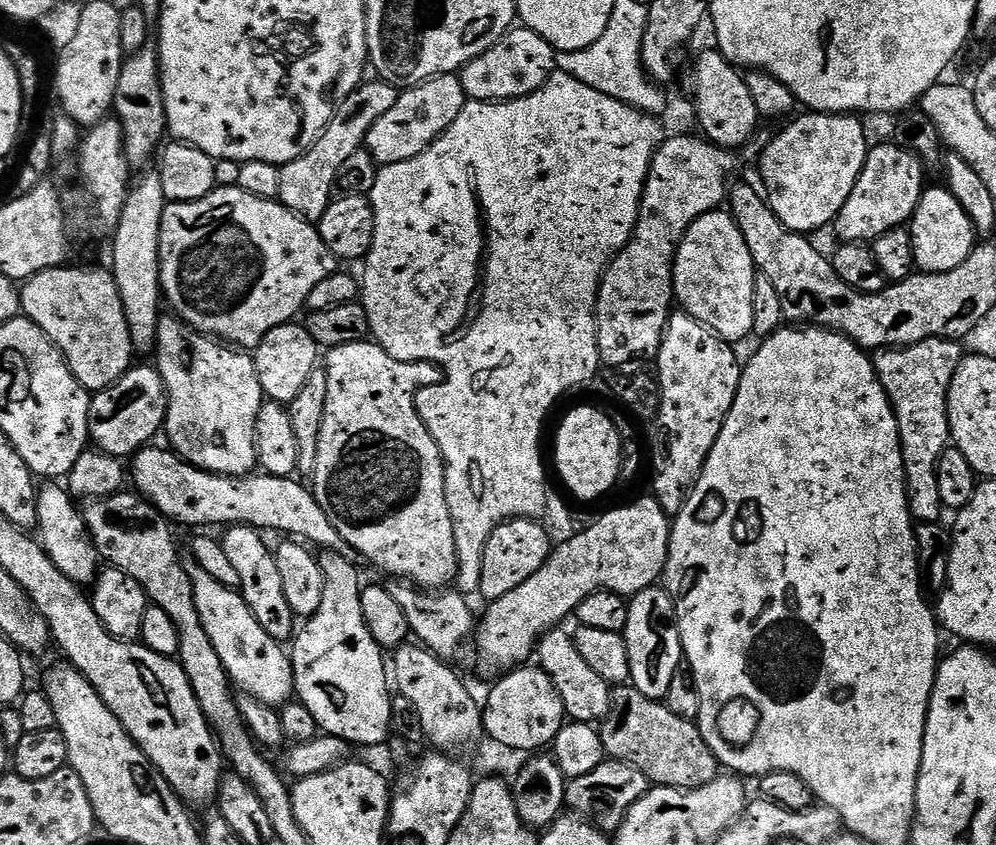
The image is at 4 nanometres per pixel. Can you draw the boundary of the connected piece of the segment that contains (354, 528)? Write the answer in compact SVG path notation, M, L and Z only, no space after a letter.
M361 342L350 346L338 346L327 349L326 367L326 414L322 418L322 430L318 438L318 458L310 476L310 487L316 493L318 506L326 510L326 518L334 522L334 530L342 534L342 538L352 547L353 553L365 556L374 567L400 582L407 582L417 588L446 588L456 578L456 547L454 546L454 522L450 518L450 506L446 502L446 482L444 481L444 459L430 438L430 430L422 422L416 409L415 395L418 391L416 368L411 364L403 364L400 360L390 358L386 350L382 350L375 342Z

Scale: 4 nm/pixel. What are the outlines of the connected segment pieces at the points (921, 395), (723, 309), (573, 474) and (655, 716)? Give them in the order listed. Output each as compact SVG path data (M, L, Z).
M939 336L908 344L905 348L882 348L872 356L872 365L876 367L898 422L908 509L912 512L913 521L922 524L940 524L940 515L946 512L942 493L938 491L936 467L942 454L950 447L952 431L948 425L948 391L962 359L958 345L956 340Z
M717 210L702 214L686 230L676 251L672 286L675 299L683 311L723 340L737 342L753 335L757 275L746 238L742 238L742 230L738 230L731 211Z
M576 408L564 416L556 432L556 468L564 484L580 500L596 500L604 496L620 480L622 446L614 422L607 411Z
M612 688L608 715L598 731L604 743L605 757L621 760L634 770L646 774L649 785L661 788L697 788L706 786L721 775L722 766L716 755L706 746L699 727L686 718L678 718L659 700L646 698L637 688Z

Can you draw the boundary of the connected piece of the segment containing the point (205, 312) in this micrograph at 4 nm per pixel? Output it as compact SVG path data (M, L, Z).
M219 186L212 189L206 198L198 198L194 202L171 202L165 203L160 226L160 290L163 299L166 301L173 313L185 324L206 336L219 338L229 346L235 346L240 350L254 350L274 330L283 324L293 323L296 316L305 311L310 293L314 286L319 286L325 278L330 278L338 271L338 261L333 252L328 249L326 242L322 242L319 227L315 223L309 222L305 217L294 214L285 204L281 204L279 199L264 199L248 193L246 189L239 187L221 188Z

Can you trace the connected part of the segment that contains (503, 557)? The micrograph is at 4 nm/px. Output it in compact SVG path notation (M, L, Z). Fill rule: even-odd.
M535 519L508 520L505 524L500 524L494 534L490 534L484 547L479 595L485 596L485 601L491 602L502 598L502 594L510 594L510 590L522 586L522 582L530 578L530 574L534 574L543 566L553 547L543 523Z

